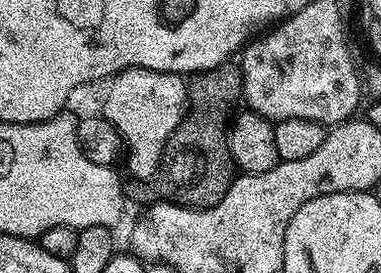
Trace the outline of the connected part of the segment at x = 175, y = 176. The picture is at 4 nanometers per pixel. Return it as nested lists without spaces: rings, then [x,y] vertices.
[[[234,63],[218,64],[204,72],[194,73],[186,81],[187,107],[183,123],[176,126],[173,134],[168,138],[163,151],[163,161],[159,164],[159,171],[153,177],[155,192],[160,201],[173,204],[184,204],[186,208],[212,208],[231,189],[235,181],[237,169],[231,151],[227,129],[233,119],[231,104],[240,103],[243,94],[243,73]]]

